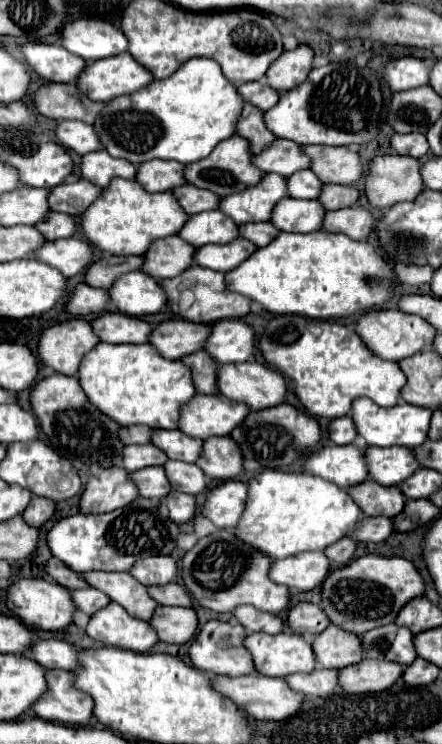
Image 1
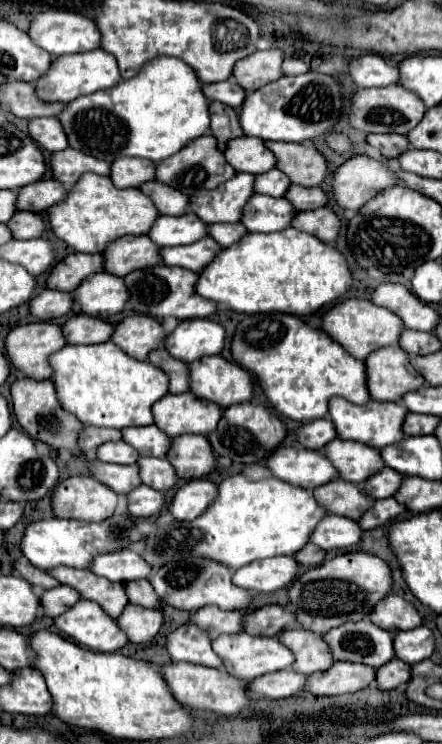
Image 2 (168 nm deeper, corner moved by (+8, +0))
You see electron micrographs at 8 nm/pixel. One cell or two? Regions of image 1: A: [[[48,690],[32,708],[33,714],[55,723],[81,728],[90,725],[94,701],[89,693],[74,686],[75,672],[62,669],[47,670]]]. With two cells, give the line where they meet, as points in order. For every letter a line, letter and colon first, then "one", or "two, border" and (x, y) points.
A: one

